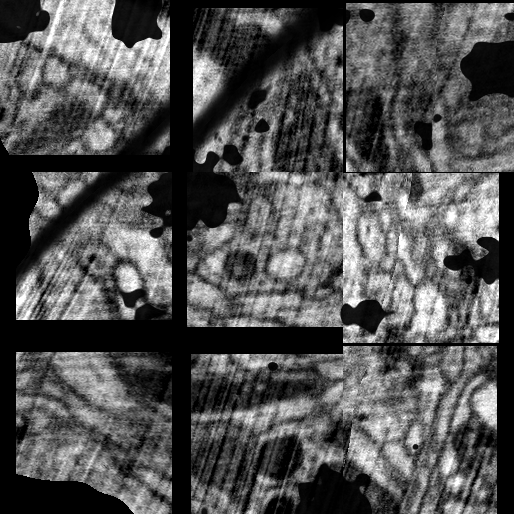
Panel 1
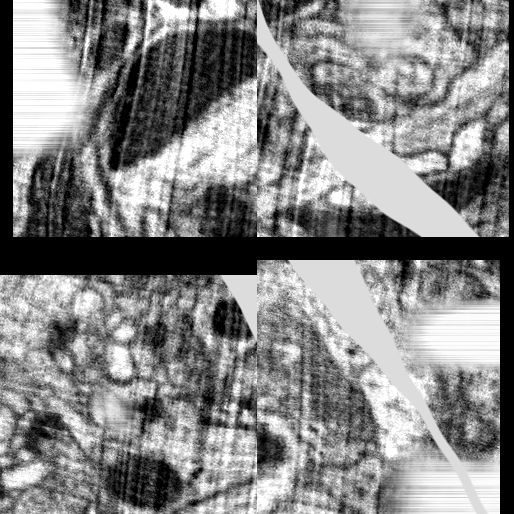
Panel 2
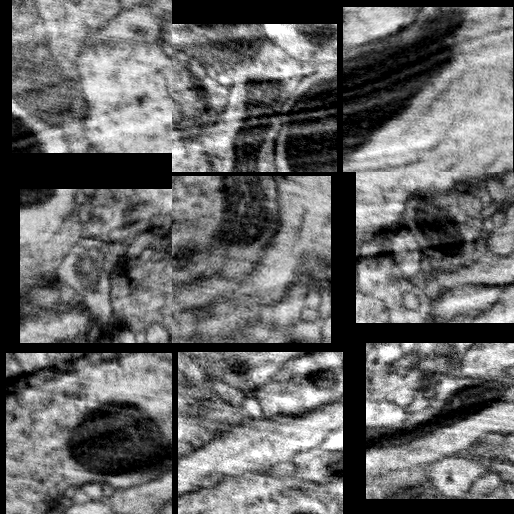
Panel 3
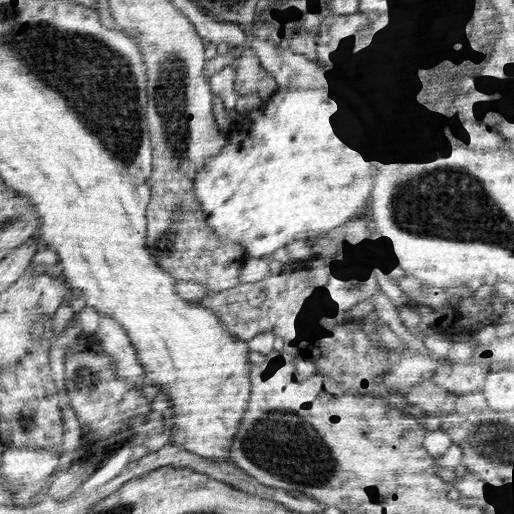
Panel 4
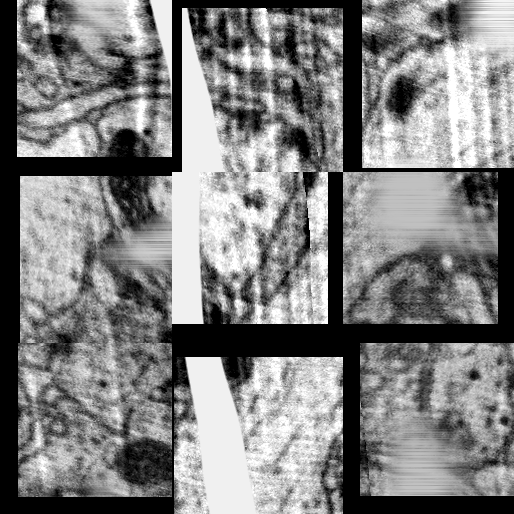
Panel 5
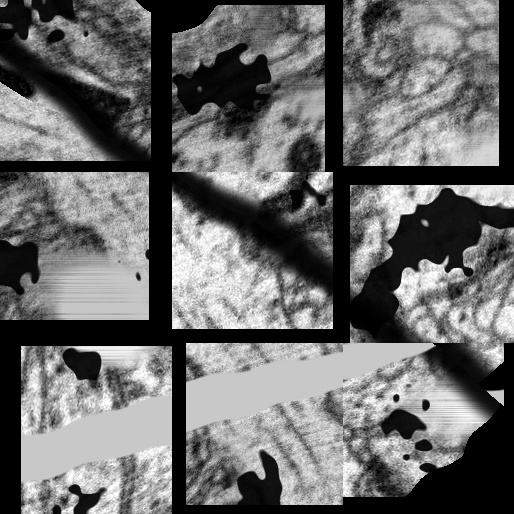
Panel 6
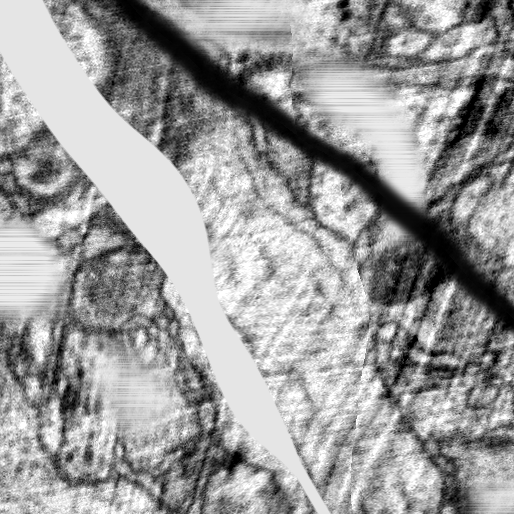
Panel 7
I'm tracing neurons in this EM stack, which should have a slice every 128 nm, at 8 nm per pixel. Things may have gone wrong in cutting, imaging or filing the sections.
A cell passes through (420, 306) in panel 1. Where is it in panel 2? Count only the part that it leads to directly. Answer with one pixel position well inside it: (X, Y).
(119, 367)

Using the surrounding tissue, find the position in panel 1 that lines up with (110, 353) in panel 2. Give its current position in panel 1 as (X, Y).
(432, 273)

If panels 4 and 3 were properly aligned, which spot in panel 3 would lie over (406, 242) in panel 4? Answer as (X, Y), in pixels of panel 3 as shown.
(54, 215)

